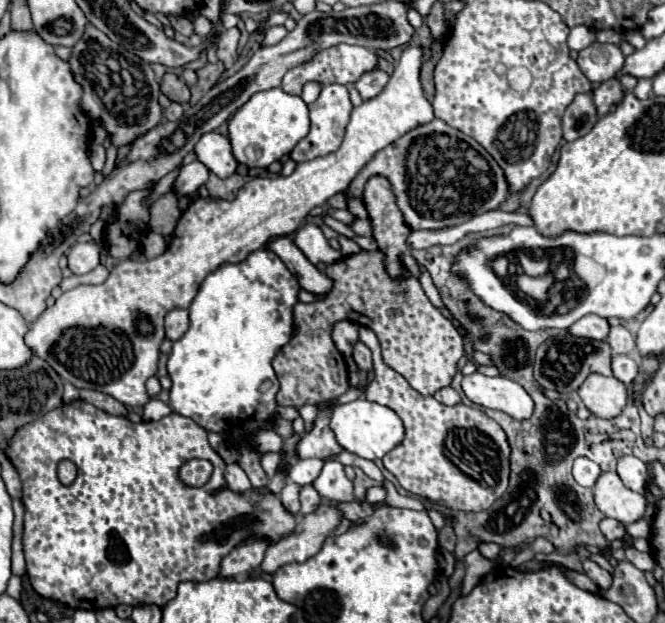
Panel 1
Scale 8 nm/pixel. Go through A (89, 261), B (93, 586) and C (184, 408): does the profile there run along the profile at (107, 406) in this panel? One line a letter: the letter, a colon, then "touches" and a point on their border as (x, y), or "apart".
A: apart
B: touches (102, 409)
C: apart

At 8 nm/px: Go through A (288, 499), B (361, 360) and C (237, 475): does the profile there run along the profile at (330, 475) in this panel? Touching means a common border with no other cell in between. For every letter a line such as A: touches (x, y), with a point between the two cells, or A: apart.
A: apart
B: apart
C: apart

